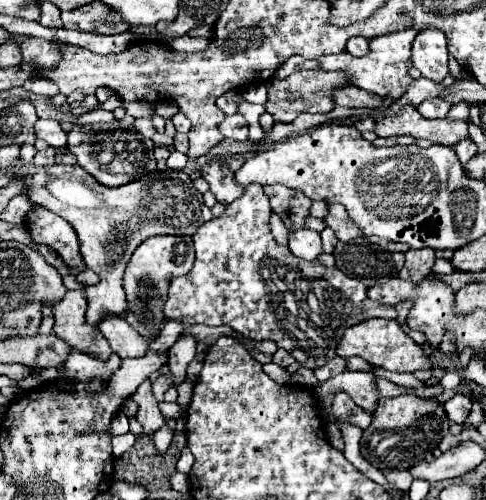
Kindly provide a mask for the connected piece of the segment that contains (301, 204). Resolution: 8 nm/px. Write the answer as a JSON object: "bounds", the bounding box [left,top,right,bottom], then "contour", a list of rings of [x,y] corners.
{"bounds":[265,184,311,232],"contour":[[[273,184],[273,186],[265,186],[265,194],[271,202],[271,212],[281,216],[287,230],[293,232],[305,226],[305,218],[309,216],[311,200],[303,192],[281,186],[281,184]]]}

